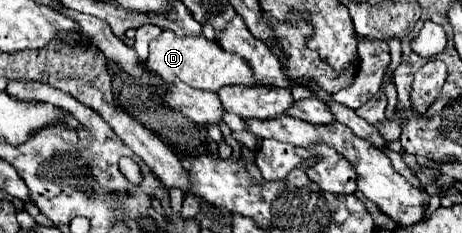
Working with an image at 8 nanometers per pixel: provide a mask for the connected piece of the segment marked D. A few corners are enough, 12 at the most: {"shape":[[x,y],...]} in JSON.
{"shape":[[171,30],[145,64],[165,82],[217,92],[255,84],[249,64],[205,36]]}

